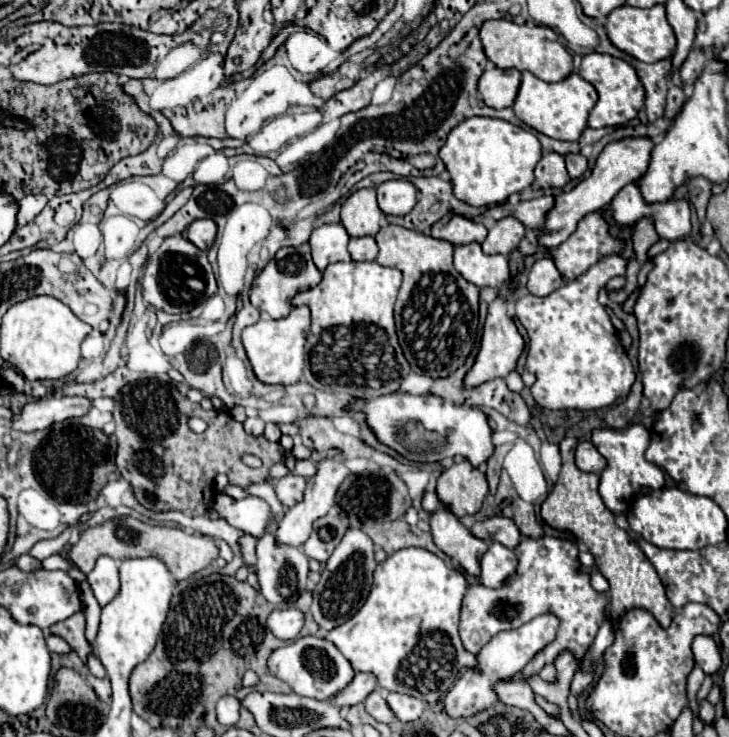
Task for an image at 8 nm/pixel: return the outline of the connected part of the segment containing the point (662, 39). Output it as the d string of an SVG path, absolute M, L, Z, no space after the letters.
M622 5L608 15L606 33L618 49L626 51L628 55L632 55L644 63L656 63L656 61L668 59L676 47L676 37L674 37L674 31L666 19L664 5L654 5L650 9Z

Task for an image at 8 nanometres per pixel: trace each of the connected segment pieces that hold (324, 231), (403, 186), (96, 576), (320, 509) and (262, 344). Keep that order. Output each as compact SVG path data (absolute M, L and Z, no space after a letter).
M340 223L322 225L314 229L310 237L310 247L312 247L312 261L316 263L316 267L324 271L330 263L350 261L348 241L350 237Z
M406 179L386 181L376 187L378 207L384 215L406 215L416 205L416 187Z
M100 557L92 573L86 575L86 581L100 603L100 607L108 605L120 593L120 579L118 579L118 563L112 557Z
M322 459L318 463L318 473L308 479L308 485L306 485L306 493L304 493L304 501L300 501L298 505L290 507L284 515L284 519L278 523L276 527L276 543L284 543L284 545L290 545L290 547L302 547L312 531L312 523L320 517L324 517L332 505L334 505L334 497L336 497L336 491L340 487L340 483L350 475L348 467L340 461L340 459Z
M294 307L284 319L262 317L258 323L246 327L242 331L242 343L252 365L252 371L262 383L278 383L292 385L300 381L304 369L304 343L310 327L310 311L308 307Z

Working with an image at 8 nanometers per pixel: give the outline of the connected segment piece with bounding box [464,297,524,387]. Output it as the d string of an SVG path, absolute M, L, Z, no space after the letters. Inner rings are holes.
M496 297L488 305L488 317L486 317L486 323L484 323L484 335L482 335L482 343L480 343L478 361L468 371L464 385L476 387L476 385L492 381L496 377L506 377L510 371L516 369L516 363L518 363L518 357L522 355L522 351L524 351L524 339L518 333L518 327L512 321L512 317L508 317L508 313L506 313L506 301L502 297Z

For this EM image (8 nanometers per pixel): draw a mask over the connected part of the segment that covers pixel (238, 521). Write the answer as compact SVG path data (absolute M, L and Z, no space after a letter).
M216 495L214 509L222 519L226 519L232 527L260 539L268 527L268 519L272 519L272 511L268 503L260 497L244 497L244 499L232 499L228 495Z

